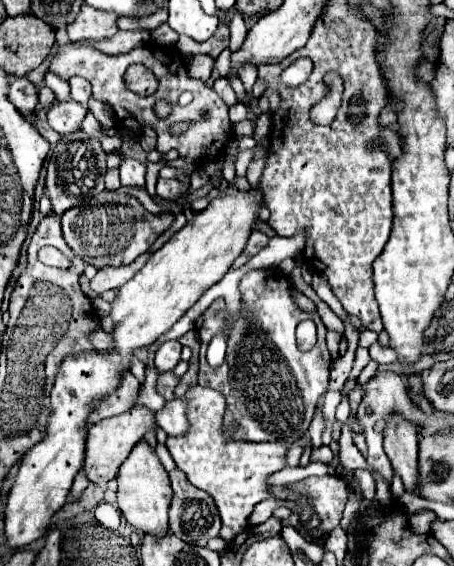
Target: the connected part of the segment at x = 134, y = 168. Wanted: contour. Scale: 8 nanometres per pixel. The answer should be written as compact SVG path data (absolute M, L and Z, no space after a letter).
M124 158L120 164L120 178L122 186L140 186L144 188L144 176L146 166L142 162L136 162L134 158Z

